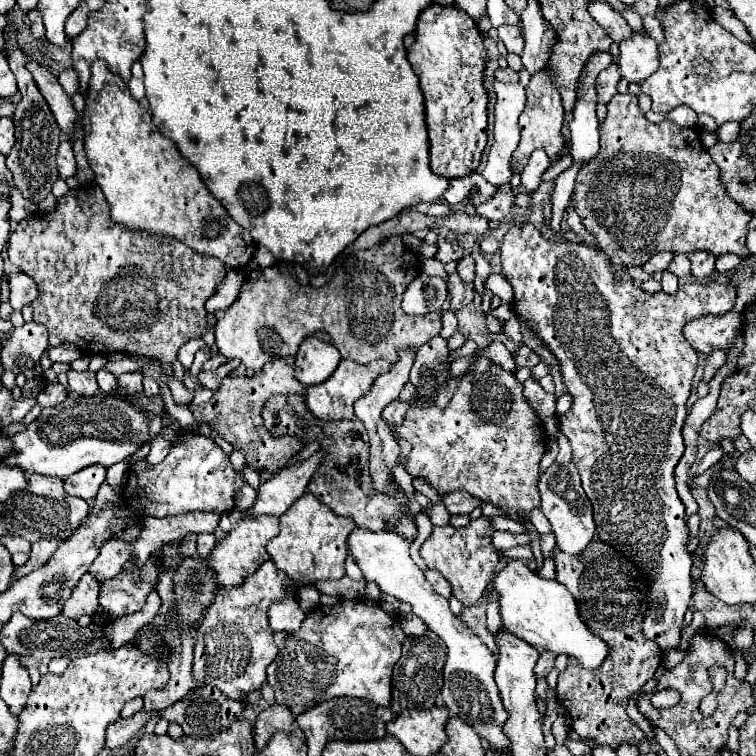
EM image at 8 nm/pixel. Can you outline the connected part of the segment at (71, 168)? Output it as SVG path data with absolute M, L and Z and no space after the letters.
M67 140L59 144L57 168L59 168L59 176L63 180L69 176L75 176L75 156L73 156L73 148L71 148L71 144L67 144Z

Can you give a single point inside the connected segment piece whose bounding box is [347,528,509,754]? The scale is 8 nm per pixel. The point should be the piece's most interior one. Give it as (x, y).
(470, 692)

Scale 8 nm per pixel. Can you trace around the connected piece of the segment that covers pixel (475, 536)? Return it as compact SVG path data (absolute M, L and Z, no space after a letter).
M481 516L473 520L467 528L451 528L451 526L435 526L431 536L421 544L421 558L427 562L427 568L437 570L449 580L453 596L463 604L471 606L475 604L481 596L483 590L487 588L495 566L499 562L499 554L491 542L495 528L491 526L487 516Z

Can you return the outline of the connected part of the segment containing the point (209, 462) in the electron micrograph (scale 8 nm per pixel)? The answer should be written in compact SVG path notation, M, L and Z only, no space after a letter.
M189 434L189 440L175 444L167 458L157 466L145 468L145 464L139 464L137 468L137 464L133 464L129 468L129 482L125 486L123 498L139 518L163 518L193 510L223 514L233 508L235 492L241 486L245 486L245 480L233 472L229 456L211 438Z

